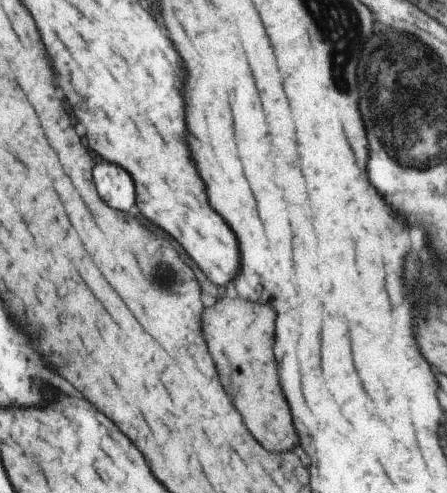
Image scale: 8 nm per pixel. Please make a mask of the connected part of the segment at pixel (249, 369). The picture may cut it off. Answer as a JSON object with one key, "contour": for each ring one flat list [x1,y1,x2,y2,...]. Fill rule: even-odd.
{"contour":[[225,296,216,302,207,307,207,314,203,314,203,332,227,392,235,398,235,406,239,406,241,414,247,414,247,426,255,430,255,438,259,438,267,450,275,450,275,454,283,454,283,450,295,450,301,438,279,384,279,368,273,352,277,312,267,304,245,298]]}

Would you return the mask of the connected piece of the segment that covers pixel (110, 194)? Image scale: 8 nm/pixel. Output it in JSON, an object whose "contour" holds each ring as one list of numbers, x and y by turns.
{"contour":[[101,162,95,166,95,182,111,206,123,212,131,212,137,202,137,186,125,168,111,162]]}

